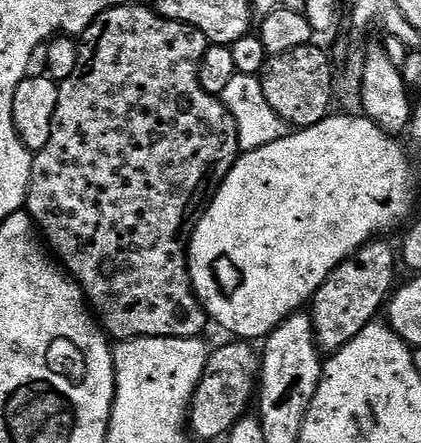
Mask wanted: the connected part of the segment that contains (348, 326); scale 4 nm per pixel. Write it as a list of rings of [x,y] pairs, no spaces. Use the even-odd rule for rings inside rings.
[[[377,238],[362,245],[353,256],[343,260],[312,295],[310,301],[312,334],[316,349],[321,354],[342,350],[342,346],[349,344],[367,324],[373,323],[379,317],[376,316],[379,312],[381,315],[397,283],[398,252],[397,249],[395,252],[386,241],[387,239]]]

